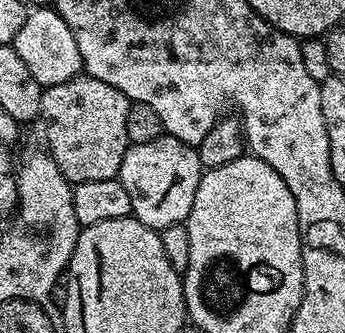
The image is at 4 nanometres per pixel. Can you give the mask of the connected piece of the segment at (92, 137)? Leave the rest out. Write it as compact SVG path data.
M87 75L72 77L66 83L49 85L42 95L42 107L39 120L44 121L44 137L48 140L47 152L52 154L54 163L58 163L58 171L62 171L65 179L73 186L82 183L94 183L94 179L119 178L122 159L130 144L126 135L126 111L129 100L122 91L110 87L110 83L102 83L102 79L94 79Z

